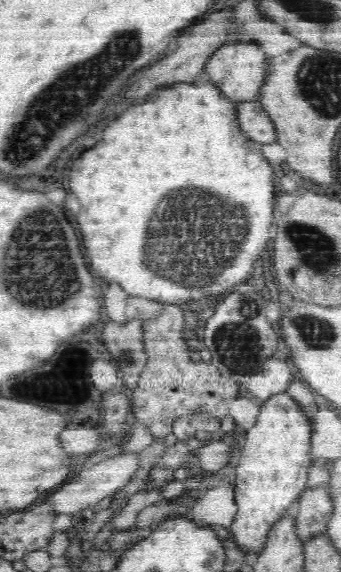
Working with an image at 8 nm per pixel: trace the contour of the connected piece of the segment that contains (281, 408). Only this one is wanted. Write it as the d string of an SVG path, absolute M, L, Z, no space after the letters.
M281 390L265 398L254 427L246 431L235 470L238 512L230 529L248 551L260 551L269 528L306 488L309 469L315 461L311 455L312 430L311 417L303 411L299 401L293 399L289 391Z

